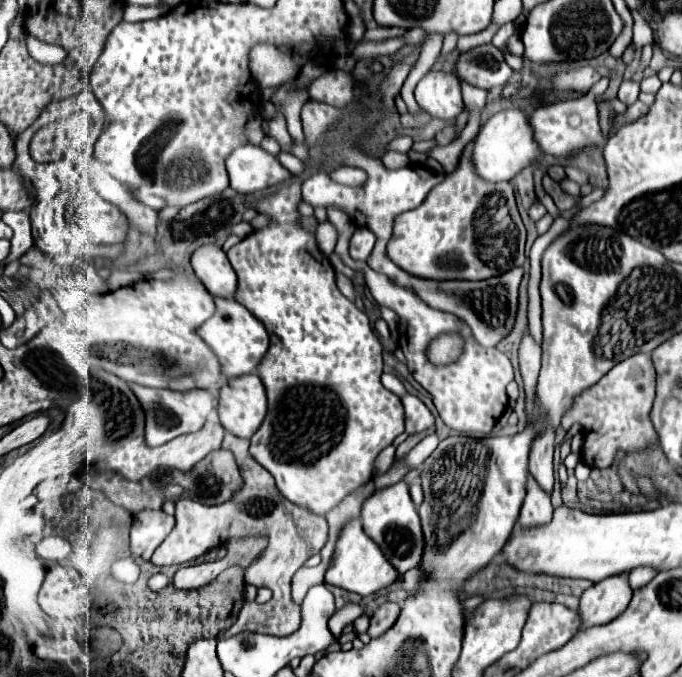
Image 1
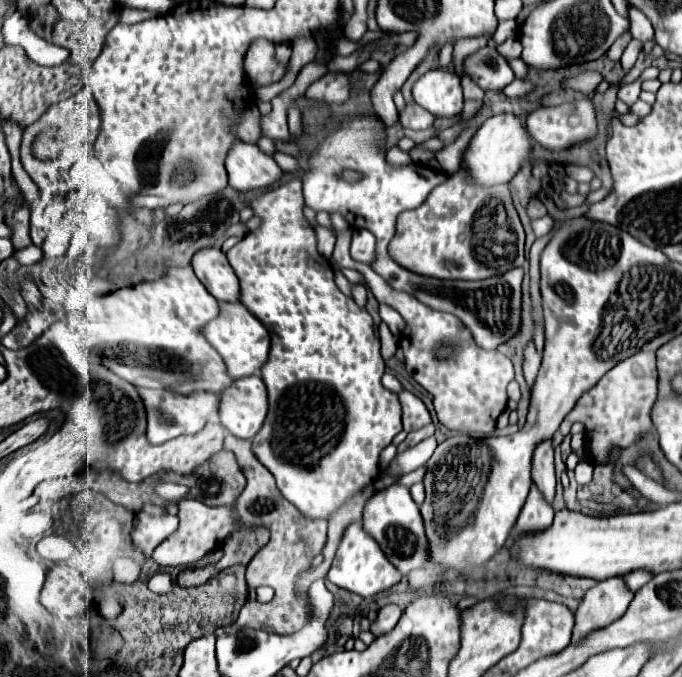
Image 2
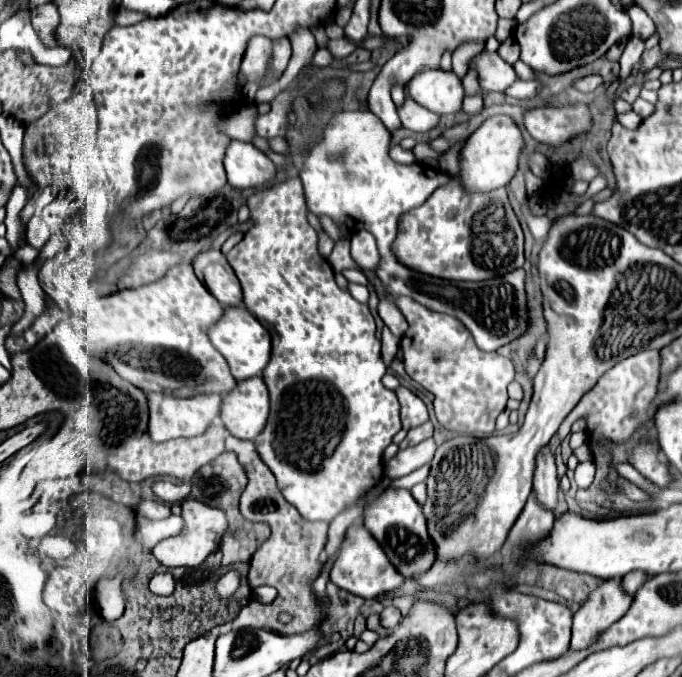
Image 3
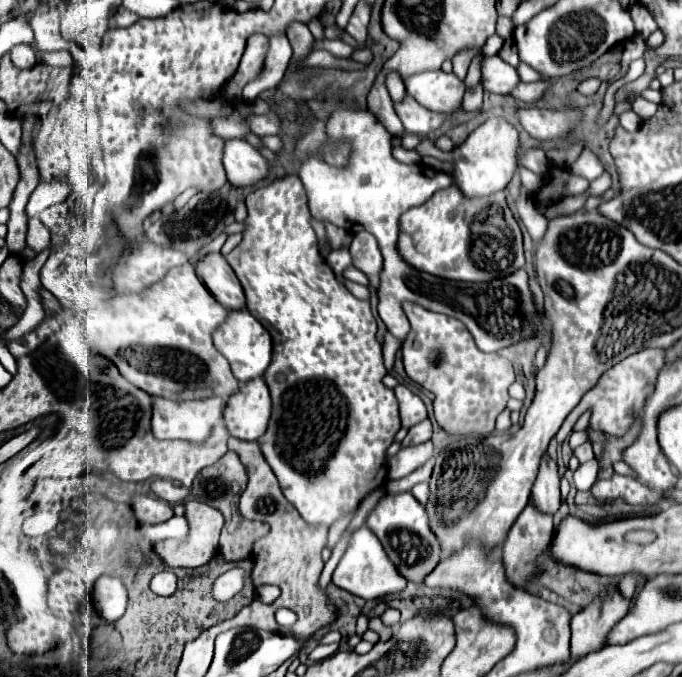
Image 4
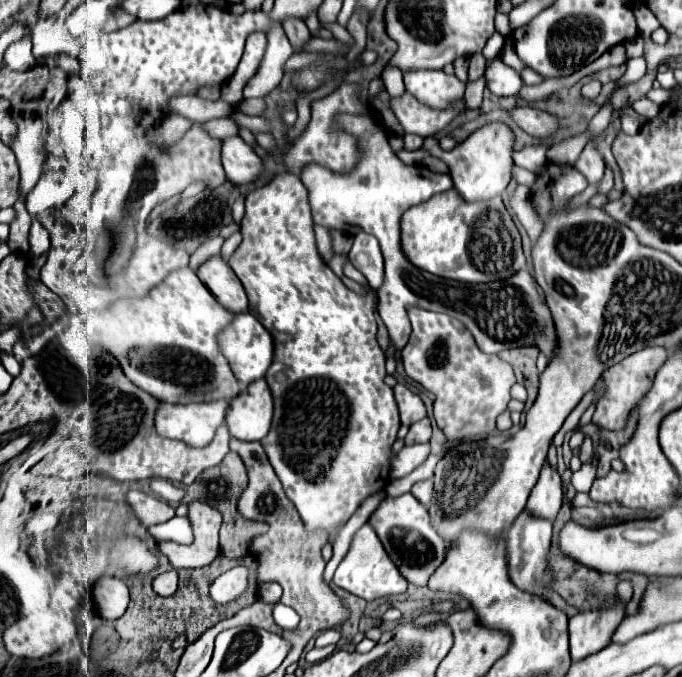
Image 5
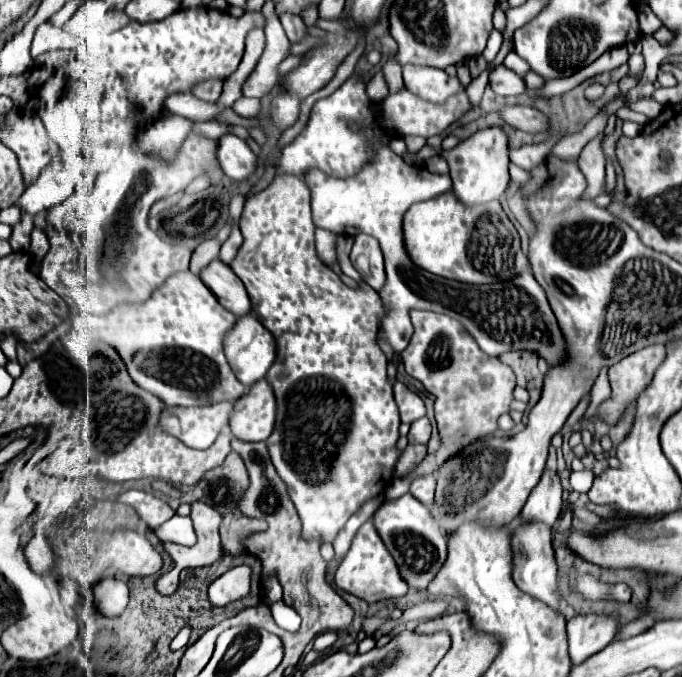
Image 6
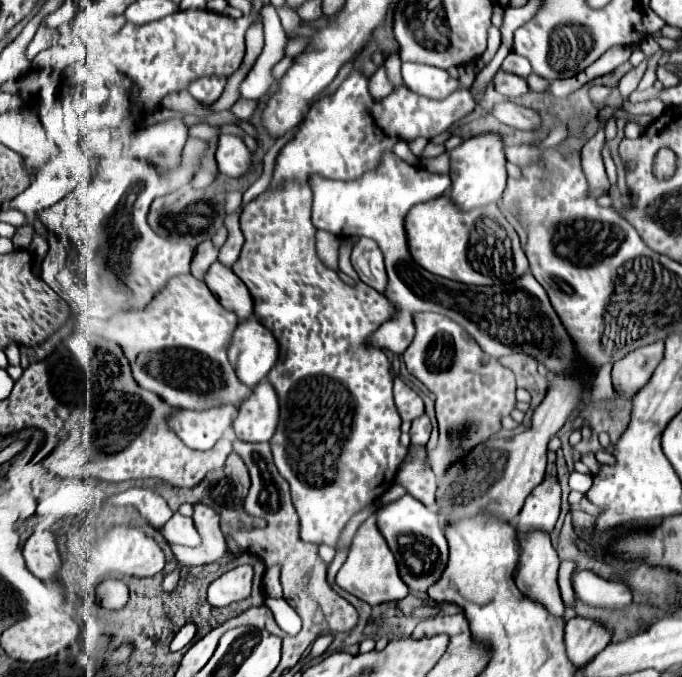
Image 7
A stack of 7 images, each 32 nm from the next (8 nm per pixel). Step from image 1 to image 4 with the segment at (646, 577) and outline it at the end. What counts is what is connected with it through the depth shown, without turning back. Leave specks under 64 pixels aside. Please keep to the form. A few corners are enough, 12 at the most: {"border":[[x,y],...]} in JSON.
{"border":[[626,574],[618,584],[628,600],[634,596],[636,574]]}

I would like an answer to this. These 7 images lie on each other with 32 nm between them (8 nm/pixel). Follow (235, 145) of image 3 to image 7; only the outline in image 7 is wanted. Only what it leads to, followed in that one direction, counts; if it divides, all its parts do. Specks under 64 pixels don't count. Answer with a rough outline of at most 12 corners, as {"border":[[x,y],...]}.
{"border":[[220,136],[216,162],[222,174],[240,178],[250,150],[238,136]]}

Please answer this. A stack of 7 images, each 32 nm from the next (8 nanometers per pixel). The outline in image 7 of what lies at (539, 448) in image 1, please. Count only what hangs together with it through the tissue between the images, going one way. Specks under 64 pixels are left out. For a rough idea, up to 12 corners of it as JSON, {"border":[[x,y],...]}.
{"border":[[544,482],[526,498],[516,530],[552,534],[560,484]]}

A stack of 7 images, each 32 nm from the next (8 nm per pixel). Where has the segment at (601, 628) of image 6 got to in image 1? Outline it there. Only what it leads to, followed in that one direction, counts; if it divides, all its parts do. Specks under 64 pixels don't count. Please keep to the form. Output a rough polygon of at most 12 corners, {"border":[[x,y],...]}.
{"border":[[628,574],[580,596],[578,630],[608,624],[628,608]]}

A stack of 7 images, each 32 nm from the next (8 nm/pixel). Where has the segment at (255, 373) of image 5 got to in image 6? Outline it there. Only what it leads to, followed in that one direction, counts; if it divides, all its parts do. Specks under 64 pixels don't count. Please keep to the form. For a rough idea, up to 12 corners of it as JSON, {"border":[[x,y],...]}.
{"border":[[252,314],[236,320],[224,354],[252,386],[276,360],[274,336]]}

